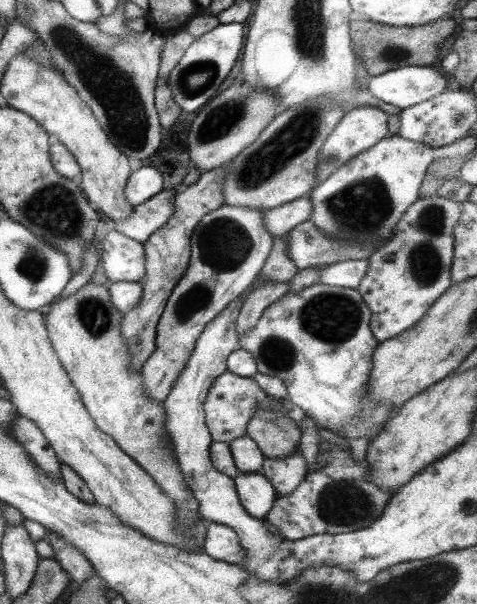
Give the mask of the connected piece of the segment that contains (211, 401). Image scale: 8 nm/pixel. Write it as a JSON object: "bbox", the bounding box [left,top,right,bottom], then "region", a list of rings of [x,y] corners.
{"bbox":[204,370,306,443],"region":[[[224,370],[212,381],[204,396],[204,420],[210,439],[213,442],[228,443],[231,439],[244,436],[248,419],[252,419],[252,414],[260,408],[265,410],[276,408],[279,412],[286,414],[289,417],[288,419],[292,419],[298,427],[300,427],[303,417],[306,416],[299,407],[296,407],[287,399],[283,400],[283,403],[275,403],[275,400],[267,396],[252,378],[238,377],[231,371]]]}

